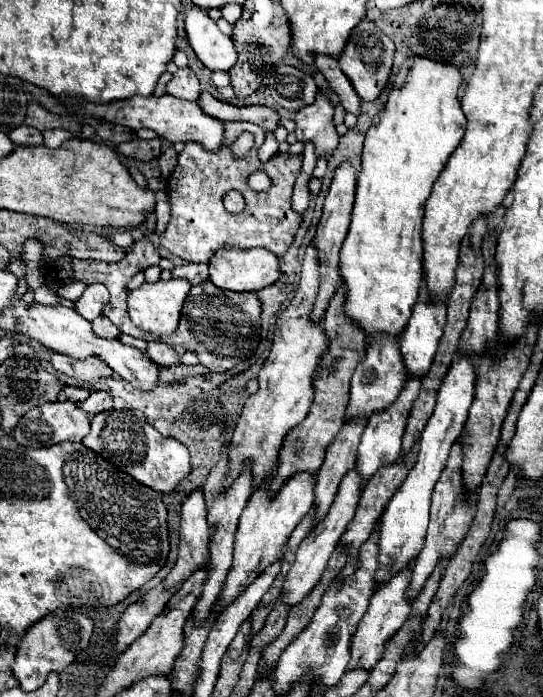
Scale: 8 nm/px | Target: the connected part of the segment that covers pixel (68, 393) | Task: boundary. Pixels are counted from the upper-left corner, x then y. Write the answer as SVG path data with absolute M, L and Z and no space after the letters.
M64 387L58 393L58 401L74 401L74 403L82 403L88 399L88 391L86 389L76 389L76 387Z

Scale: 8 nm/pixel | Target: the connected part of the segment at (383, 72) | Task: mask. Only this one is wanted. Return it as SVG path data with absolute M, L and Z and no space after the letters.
M354 29L348 49L344 49L338 63L360 99L374 101L388 85L394 51L394 43L388 37L384 37L382 45L378 45L378 39L374 47L362 45L358 39L358 29Z

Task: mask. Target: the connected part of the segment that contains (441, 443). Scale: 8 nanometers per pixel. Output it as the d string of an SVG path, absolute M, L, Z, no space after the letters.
M460 355L454 357L454 363L448 371L448 375L442 381L442 387L438 391L436 409L426 423L422 437L420 437L420 453L414 463L414 467L408 473L408 479L402 483L402 487L396 491L392 501L382 513L380 519L380 537L378 537L378 567L374 575L376 585L388 583L394 575L404 571L420 553L424 547L426 527L428 527L428 511L430 511L430 497L436 481L440 479L440 473L444 469L444 461L448 461L448 449L456 443L460 437L466 419L468 409L474 399L474 361L460 361Z

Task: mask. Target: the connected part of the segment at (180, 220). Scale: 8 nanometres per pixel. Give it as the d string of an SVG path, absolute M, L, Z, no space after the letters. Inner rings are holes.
M226 123L226 145L220 153L204 153L200 145L188 143L184 151L178 155L178 165L168 179L168 199L172 207L172 219L166 231L160 235L162 247L170 253L182 257L188 263L208 263L214 253L220 249L254 249L262 247L272 251L276 257L282 257L292 245L296 231L300 229L302 215L294 213L290 207L292 201L292 185L296 175L300 173L302 157L290 157L288 153L274 155L270 161L260 163L256 157L256 149L250 149L244 159L236 159L230 151L230 143L234 143L240 133L254 133L254 147L260 147L266 139L266 131L252 123ZM254 171L264 171L272 179L272 187L268 191L252 191L246 185L246 179ZM230 189L236 189L244 195L246 209L238 215L232 215L224 209L222 195Z

